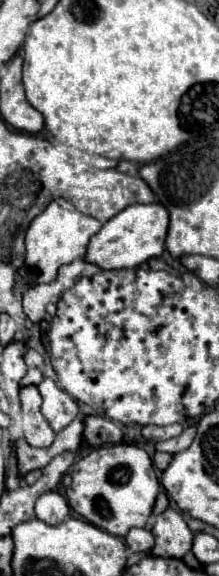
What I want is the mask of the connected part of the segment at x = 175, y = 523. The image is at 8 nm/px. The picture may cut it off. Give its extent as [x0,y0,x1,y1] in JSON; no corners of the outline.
[150,508,194,558]

